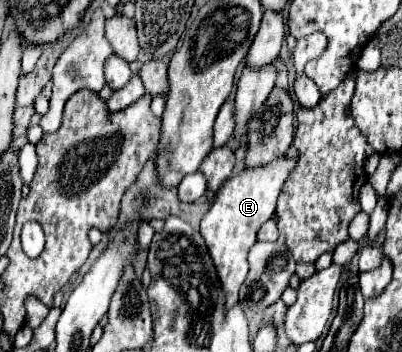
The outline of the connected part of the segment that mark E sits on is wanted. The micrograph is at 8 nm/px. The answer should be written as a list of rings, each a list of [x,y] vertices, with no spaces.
[[[285,155],[285,157],[279,157],[277,161],[271,161],[269,165],[243,169],[235,177],[229,177],[221,185],[221,189],[215,197],[215,203],[211,205],[211,209],[207,211],[207,215],[201,221],[201,235],[209,247],[211,259],[215,261],[215,267],[217,267],[217,273],[221,279],[221,287],[227,293],[225,307],[233,307],[239,301],[237,293],[249,271],[247,253],[249,253],[251,245],[255,243],[259,227],[275,215],[277,197],[281,193],[285,179],[293,171],[293,167],[295,167],[295,159]]]

